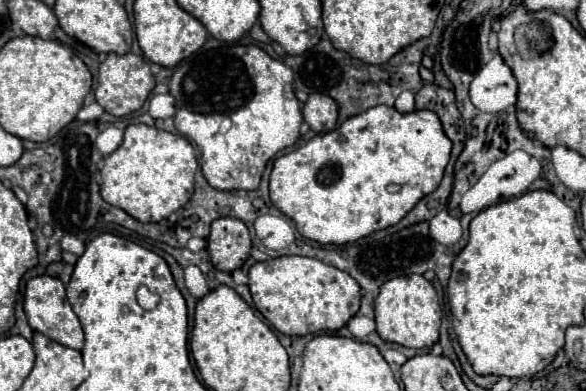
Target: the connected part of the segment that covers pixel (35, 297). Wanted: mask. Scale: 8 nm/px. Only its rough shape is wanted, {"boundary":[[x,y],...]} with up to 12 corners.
{"boundary":[[29,279],[23,309],[33,331],[83,347],[83,329],[65,285]]}

